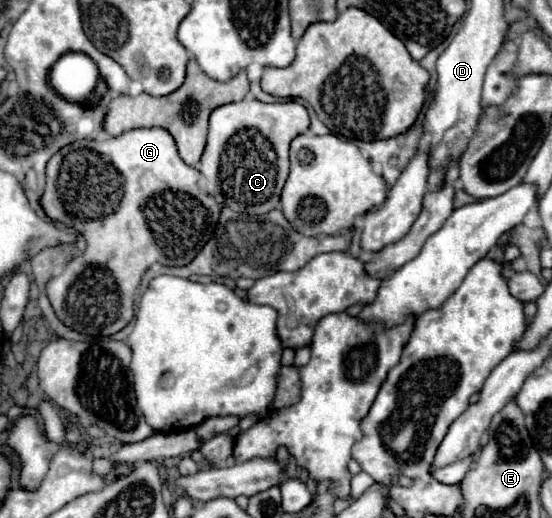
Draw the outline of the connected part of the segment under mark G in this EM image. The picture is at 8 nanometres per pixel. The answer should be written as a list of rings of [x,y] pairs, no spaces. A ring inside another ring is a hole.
[[[108,90],[101,101],[93,107],[84,108],[84,106],[78,103],[78,106],[80,106],[80,120],[78,120],[78,123],[80,123],[80,125],[88,125],[88,138],[76,140],[76,142],[72,142],[72,144],[68,144],[68,146],[60,148],[60,150],[48,160],[48,166],[46,166],[46,188],[44,188],[44,194],[40,196],[40,204],[42,204],[44,212],[46,212],[52,220],[64,222],[66,226],[74,228],[76,232],[80,232],[80,234],[86,238],[86,250],[84,250],[84,254],[78,256],[78,258],[74,258],[74,260],[70,260],[60,276],[48,280],[48,284],[46,284],[46,294],[48,294],[48,298],[50,298],[50,304],[52,304],[52,308],[54,308],[56,316],[58,316],[66,326],[70,326],[70,328],[74,328],[74,330],[78,330],[78,332],[82,332],[82,334],[88,334],[88,336],[112,336],[112,334],[116,334],[118,330],[122,330],[122,328],[132,320],[132,316],[134,316],[134,290],[136,290],[136,286],[140,284],[140,278],[142,278],[142,274],[146,272],[146,268],[148,268],[150,264],[154,264],[154,262],[160,262],[160,264],[164,264],[164,266],[186,266],[188,262],[192,262],[192,258],[202,250],[202,246],[204,246],[204,244],[210,240],[210,236],[214,234],[214,226],[216,226],[218,216],[220,216],[220,204],[218,204],[218,200],[200,190],[200,186],[198,186],[200,172],[198,172],[194,166],[188,166],[188,164],[178,156],[176,142],[174,142],[172,134],[168,134],[168,130],[164,130],[164,128],[136,128],[136,130],[128,130],[128,132],[124,132],[124,134],[120,134],[120,136],[110,136],[110,134],[108,134],[106,138],[100,138],[100,134],[106,132],[106,130],[104,130],[104,118],[106,118],[106,114],[108,114],[108,104],[110,104],[116,96],[122,96],[122,94],[118,94],[118,92],[114,92],[114,90]],[[148,200],[154,200],[154,230],[150,228],[148,218],[146,218],[146,212],[144,212],[144,210],[146,210],[144,204],[146,204]]]

